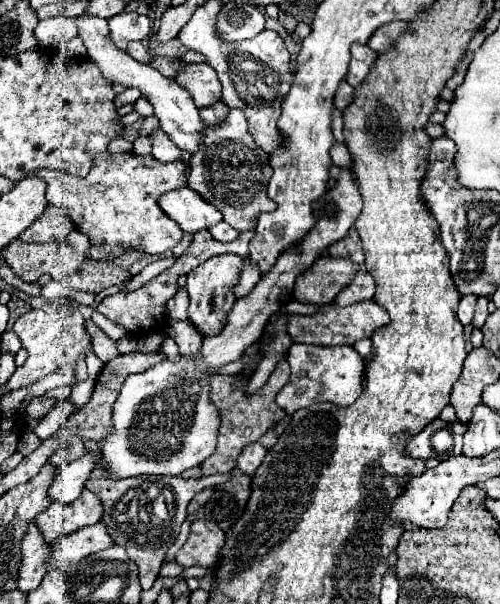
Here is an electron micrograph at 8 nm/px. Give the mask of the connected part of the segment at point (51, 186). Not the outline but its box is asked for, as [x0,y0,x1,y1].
[27,150,186,254]

